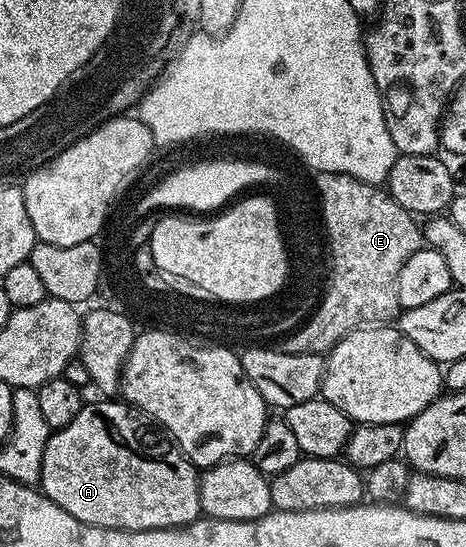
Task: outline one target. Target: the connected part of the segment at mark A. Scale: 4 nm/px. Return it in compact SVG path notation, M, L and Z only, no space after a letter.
M97 399L82 404L79 415L67 423L67 427L54 429L47 439L47 447L43 447L43 471L41 472L40 490L46 497L50 497L67 515L75 515L88 525L103 527L104 529L122 529L123 531L151 531L152 529L179 529L189 525L202 516L201 504L199 503L199 470L190 463L188 457L177 448L176 444L154 422L142 415L132 405L121 399Z

